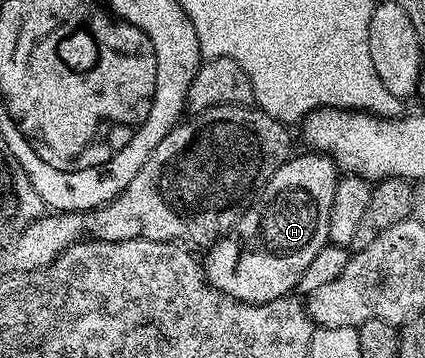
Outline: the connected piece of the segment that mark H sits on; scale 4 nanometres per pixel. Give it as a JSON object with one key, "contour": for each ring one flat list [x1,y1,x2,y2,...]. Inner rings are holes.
{"contour":[[304,152,298,156,290,157,288,162,284,162,280,168,275,172,275,176,271,176,271,180,260,191,261,199,254,201,248,210,241,213,237,223,232,226,229,233,218,238,213,243,209,254,203,258,203,269,205,271,205,278,208,280,210,286,216,288,219,292,223,292,227,296,231,296,240,302,270,302,276,298,283,298,292,295,299,284,299,276,303,276,303,271,311,265,311,260,315,260,315,255,319,253,329,242,329,233,327,232,327,220,331,220,331,200,335,196,335,184,339,177,337,166,333,163,333,159,326,156,326,154,318,154,316,152]]}

